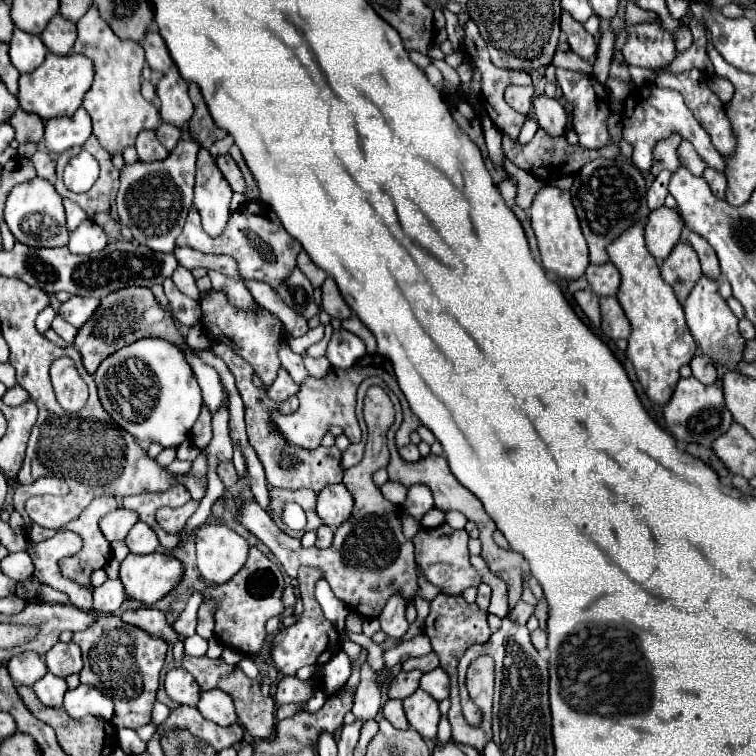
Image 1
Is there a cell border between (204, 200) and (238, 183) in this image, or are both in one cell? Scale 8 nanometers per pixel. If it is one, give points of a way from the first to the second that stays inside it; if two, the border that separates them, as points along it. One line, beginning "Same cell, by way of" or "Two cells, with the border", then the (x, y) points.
Two cells, with the border (216, 157), (217, 167), (219, 167), (221, 173), (223, 173), (223, 175), (225, 176), (225, 179), (229, 182), (230, 188), (234, 192)

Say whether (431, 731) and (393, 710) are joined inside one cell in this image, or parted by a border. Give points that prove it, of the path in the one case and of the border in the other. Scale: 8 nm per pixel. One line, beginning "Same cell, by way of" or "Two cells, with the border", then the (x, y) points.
Two cells, with the border (403, 700), (405, 715), (407, 716), (407, 721), (409, 722), (410, 728)

